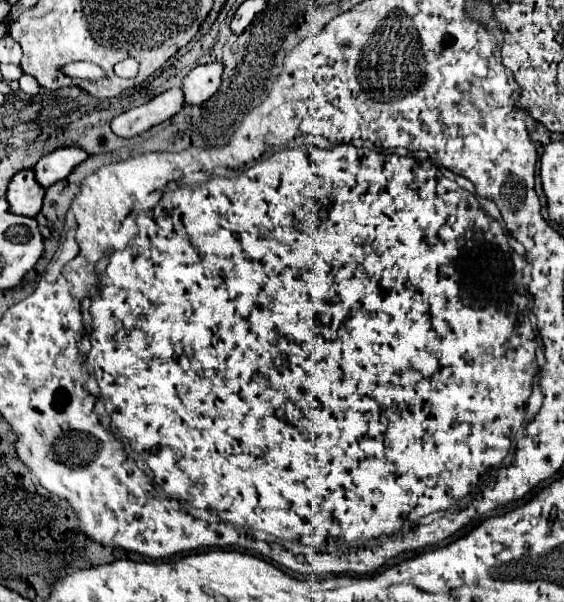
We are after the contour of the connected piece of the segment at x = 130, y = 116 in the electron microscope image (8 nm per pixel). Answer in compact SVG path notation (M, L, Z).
M169 89L145 105L129 109L111 121L111 131L119 137L135 137L153 125L173 117L183 107L181 89Z

